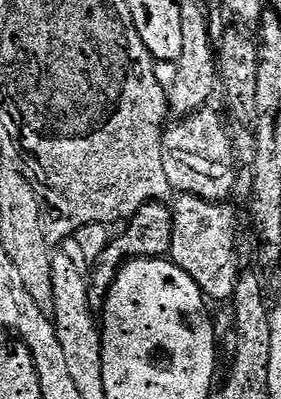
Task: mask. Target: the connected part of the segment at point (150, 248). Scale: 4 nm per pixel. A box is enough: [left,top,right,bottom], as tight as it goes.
[88,200,172,311]

